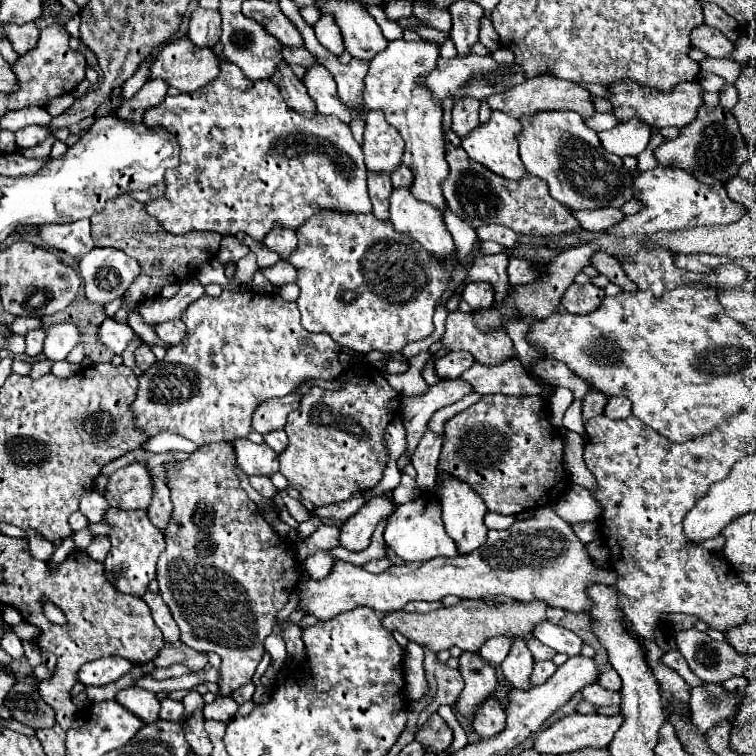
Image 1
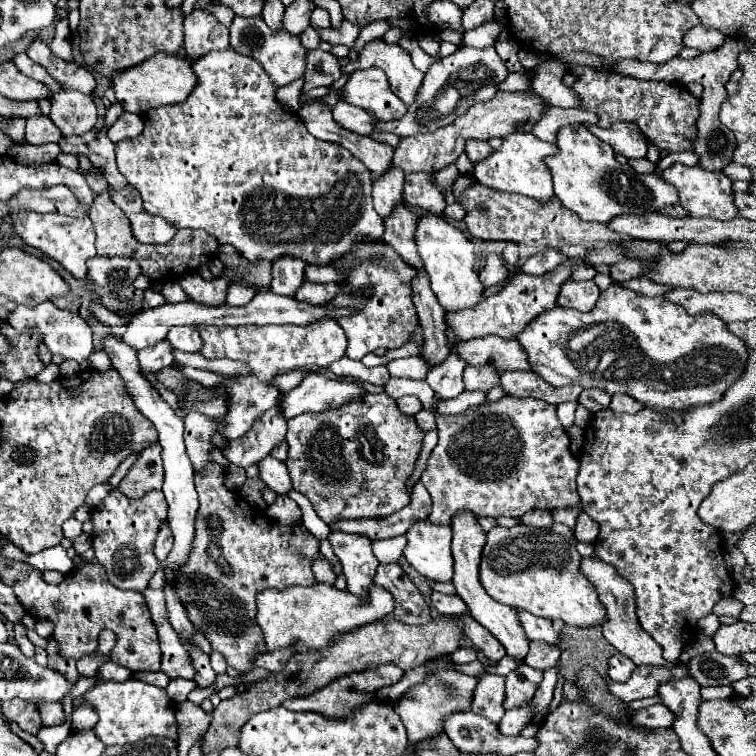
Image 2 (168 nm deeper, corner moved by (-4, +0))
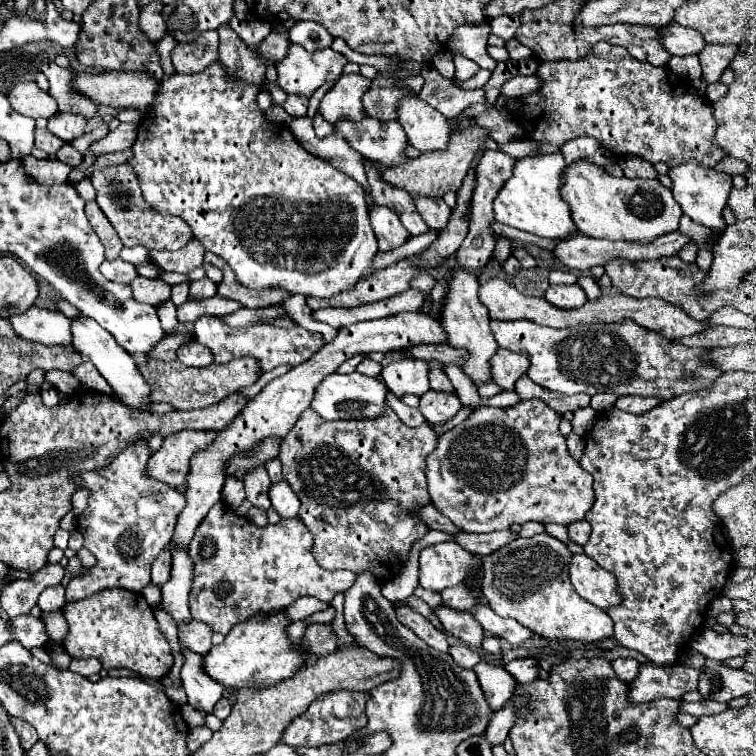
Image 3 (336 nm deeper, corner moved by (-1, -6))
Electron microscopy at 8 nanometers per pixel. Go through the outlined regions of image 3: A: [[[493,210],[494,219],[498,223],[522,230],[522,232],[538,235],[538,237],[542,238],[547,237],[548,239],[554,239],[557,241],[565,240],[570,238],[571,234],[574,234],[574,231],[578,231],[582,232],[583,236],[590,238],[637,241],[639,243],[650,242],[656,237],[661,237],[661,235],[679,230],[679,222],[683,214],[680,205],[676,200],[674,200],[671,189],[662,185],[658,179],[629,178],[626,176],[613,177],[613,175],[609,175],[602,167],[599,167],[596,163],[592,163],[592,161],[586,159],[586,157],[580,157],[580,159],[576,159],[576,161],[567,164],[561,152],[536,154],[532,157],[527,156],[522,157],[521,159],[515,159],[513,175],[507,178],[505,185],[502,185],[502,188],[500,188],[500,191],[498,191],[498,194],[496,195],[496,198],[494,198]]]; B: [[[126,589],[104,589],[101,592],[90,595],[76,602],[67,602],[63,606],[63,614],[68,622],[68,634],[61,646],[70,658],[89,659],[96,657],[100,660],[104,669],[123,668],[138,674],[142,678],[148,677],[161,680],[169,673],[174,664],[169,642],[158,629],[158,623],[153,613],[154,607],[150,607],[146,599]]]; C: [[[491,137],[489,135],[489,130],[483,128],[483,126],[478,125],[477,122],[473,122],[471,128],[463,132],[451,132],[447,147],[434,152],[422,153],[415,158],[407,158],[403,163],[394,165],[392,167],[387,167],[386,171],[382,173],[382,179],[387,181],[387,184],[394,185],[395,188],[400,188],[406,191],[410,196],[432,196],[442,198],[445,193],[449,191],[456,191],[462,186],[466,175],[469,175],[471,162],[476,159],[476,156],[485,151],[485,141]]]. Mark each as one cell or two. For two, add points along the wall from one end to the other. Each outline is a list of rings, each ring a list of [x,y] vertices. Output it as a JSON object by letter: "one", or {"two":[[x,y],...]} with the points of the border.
{"A":{"two":[[567,164],[560,174],[560,187],[558,191],[569,209],[571,220],[577,230]]},"B":"one","C":"one"}

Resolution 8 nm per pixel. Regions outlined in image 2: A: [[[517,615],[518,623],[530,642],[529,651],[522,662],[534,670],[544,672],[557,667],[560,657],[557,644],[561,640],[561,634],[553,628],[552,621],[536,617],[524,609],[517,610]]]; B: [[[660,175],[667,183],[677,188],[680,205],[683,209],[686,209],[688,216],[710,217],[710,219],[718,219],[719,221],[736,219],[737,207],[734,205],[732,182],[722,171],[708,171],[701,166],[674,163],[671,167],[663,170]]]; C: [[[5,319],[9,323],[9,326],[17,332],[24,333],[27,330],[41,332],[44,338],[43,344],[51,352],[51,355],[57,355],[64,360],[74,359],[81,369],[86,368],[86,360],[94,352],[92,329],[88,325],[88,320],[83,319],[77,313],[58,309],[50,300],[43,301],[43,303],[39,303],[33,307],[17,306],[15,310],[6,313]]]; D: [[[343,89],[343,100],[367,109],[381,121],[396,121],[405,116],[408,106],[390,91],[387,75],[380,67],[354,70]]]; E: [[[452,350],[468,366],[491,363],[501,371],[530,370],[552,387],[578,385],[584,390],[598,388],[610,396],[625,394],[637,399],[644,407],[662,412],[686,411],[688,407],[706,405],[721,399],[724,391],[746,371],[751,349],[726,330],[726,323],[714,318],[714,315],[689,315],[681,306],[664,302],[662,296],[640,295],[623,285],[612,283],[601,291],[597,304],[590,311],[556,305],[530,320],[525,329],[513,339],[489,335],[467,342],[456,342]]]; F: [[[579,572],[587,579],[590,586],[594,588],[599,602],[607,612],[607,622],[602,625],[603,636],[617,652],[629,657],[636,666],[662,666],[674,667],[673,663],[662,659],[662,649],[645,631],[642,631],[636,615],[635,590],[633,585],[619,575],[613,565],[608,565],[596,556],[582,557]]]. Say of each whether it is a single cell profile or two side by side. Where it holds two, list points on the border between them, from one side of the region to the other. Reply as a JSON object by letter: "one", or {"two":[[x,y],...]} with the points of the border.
{"A":{"two":[[529,641],[542,640],[556,645]]},"B":"one","C":"one","D":"one","E":{"two":[[514,337],[525,354],[525,359],[530,369]]},"F":"one"}

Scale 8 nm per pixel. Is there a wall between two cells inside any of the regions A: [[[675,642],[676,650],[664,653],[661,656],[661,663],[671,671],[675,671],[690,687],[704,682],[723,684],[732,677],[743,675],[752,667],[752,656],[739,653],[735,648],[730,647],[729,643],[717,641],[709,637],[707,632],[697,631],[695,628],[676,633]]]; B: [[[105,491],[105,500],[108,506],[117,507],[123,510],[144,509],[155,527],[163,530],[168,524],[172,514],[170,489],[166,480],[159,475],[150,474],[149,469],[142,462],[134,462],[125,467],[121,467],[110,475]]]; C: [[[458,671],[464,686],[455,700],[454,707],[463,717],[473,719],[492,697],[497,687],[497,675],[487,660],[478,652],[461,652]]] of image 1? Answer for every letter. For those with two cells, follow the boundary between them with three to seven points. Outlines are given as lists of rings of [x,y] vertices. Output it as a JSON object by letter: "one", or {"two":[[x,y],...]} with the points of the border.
{"A":{"two":[[676,650],[680,653],[690,670],[704,681]]},"B":{"two":[[150,474],[151,495],[147,509]]},"C":"one"}

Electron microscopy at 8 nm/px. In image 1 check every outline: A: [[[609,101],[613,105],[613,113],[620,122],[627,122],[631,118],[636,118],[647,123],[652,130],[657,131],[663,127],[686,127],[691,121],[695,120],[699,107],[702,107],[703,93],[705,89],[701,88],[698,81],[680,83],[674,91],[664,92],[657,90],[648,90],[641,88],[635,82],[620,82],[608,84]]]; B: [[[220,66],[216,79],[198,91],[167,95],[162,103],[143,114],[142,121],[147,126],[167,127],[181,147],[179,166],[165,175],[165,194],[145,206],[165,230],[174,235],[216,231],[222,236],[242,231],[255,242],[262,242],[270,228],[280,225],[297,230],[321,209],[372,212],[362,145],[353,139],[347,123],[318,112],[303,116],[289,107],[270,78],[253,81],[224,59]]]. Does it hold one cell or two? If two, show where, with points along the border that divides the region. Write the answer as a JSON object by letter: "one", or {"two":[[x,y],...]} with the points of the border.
{"A":"one","B":"one"}

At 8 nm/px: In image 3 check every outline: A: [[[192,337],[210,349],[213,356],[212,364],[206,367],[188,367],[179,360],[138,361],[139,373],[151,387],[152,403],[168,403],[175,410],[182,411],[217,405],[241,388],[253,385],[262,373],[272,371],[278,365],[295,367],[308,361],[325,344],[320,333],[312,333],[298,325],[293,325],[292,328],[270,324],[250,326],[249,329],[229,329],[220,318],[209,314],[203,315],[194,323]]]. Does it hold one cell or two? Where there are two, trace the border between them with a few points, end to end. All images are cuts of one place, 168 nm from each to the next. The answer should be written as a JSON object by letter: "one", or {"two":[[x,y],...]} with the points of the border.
{"A":{"two":[[213,362],[222,363],[236,357],[250,356],[263,372]]}}

